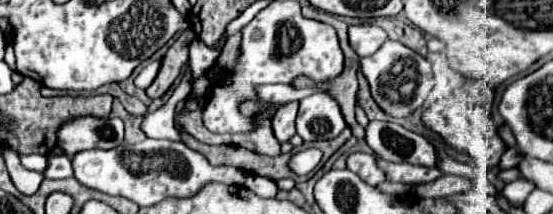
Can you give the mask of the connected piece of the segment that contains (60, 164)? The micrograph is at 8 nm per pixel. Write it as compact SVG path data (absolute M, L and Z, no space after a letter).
M48 154L48 170L44 174L44 178L70 178L74 176L74 170L72 170L72 162L68 156L54 156L54 154Z

